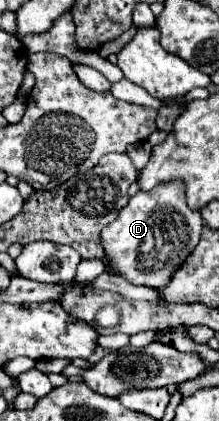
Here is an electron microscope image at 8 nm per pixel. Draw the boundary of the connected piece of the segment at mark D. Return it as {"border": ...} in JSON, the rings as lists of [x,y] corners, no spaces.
{"border":[[[159,183],[151,191],[139,191],[119,211],[119,217],[101,231],[107,269],[133,285],[163,287],[199,243],[201,229],[201,213],[187,207],[183,183]]]}

